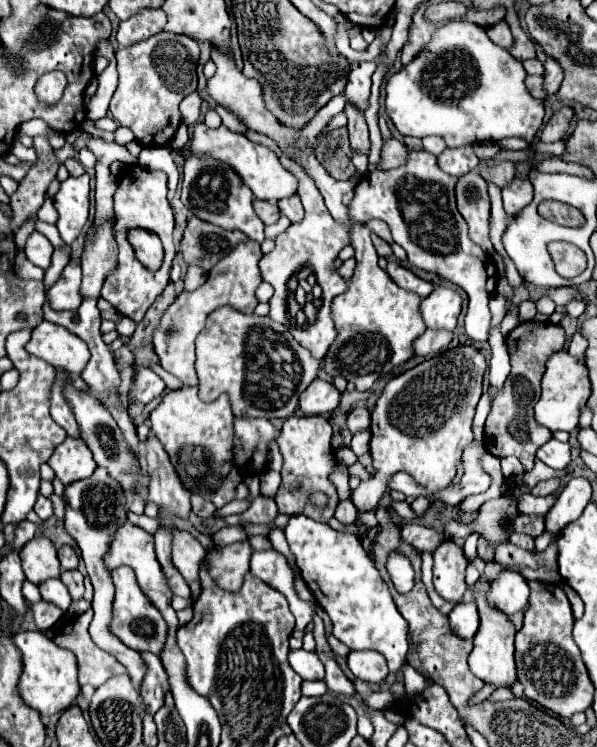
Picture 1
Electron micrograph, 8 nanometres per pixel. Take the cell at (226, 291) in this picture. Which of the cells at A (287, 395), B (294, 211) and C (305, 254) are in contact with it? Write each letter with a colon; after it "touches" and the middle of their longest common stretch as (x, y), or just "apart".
A: touches (203, 328)
B: apart
C: touches (259, 269)

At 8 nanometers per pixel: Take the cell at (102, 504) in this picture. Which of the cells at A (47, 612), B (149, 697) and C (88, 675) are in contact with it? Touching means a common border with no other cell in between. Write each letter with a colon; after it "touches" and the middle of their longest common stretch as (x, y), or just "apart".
A: apart
B: touches (146, 669)
C: touches (101, 647)

